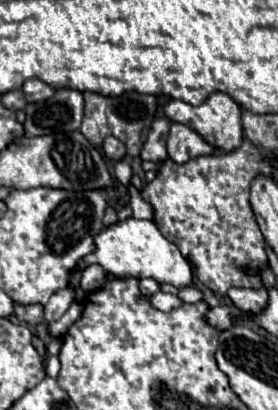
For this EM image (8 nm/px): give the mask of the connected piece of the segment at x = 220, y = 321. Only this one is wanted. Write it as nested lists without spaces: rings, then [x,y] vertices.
[[[217,306],[217,308],[211,308],[209,310],[209,314],[207,314],[207,318],[209,318],[209,324],[211,326],[217,326],[219,330],[225,330],[225,328],[229,328],[231,324],[233,324],[233,316],[231,316],[231,312],[229,312],[229,308],[227,306]]]

